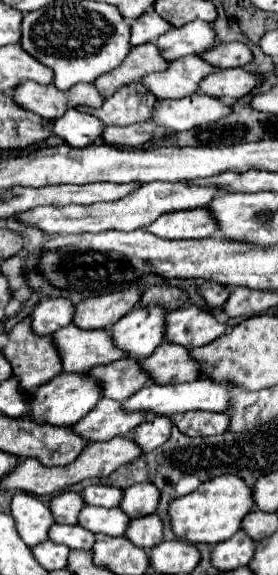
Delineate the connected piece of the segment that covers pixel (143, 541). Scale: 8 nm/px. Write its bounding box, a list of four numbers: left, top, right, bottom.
[126,514,164,548]

